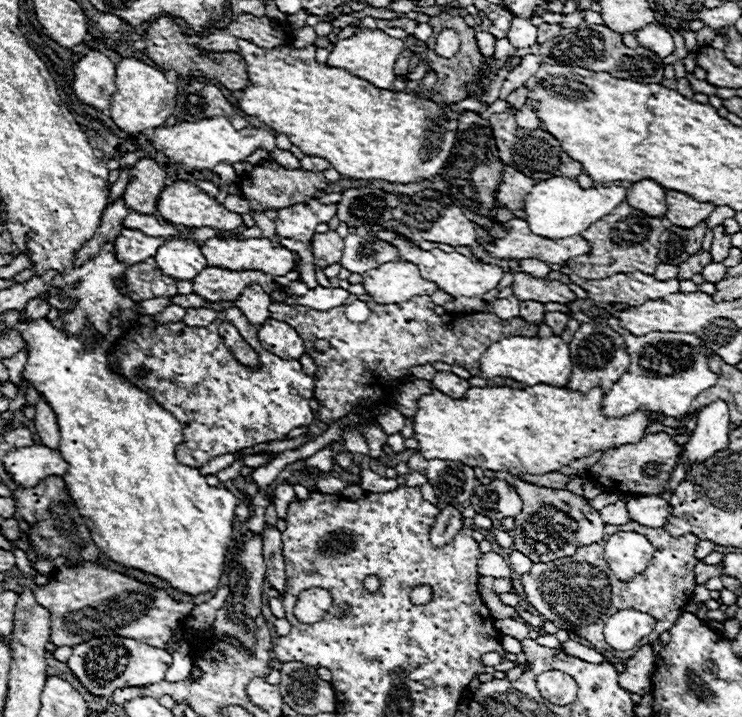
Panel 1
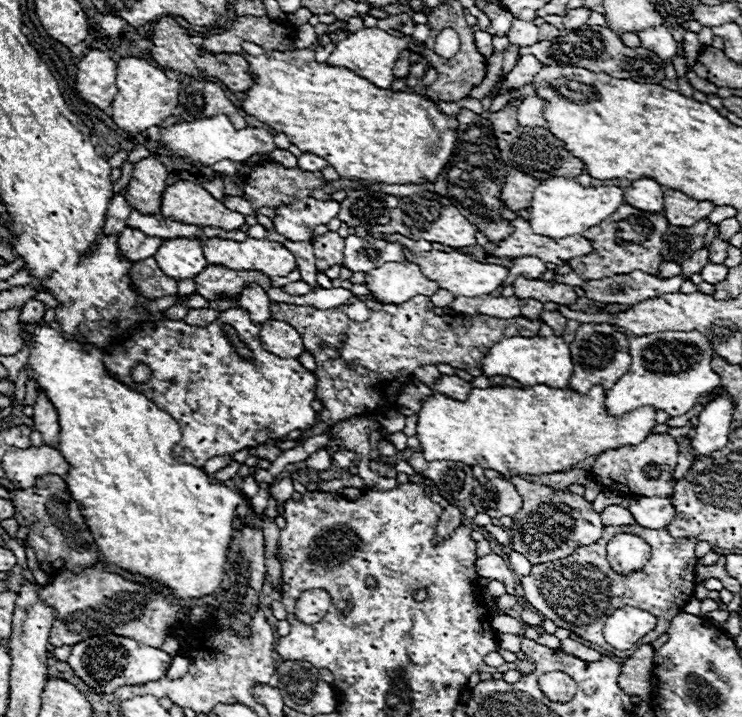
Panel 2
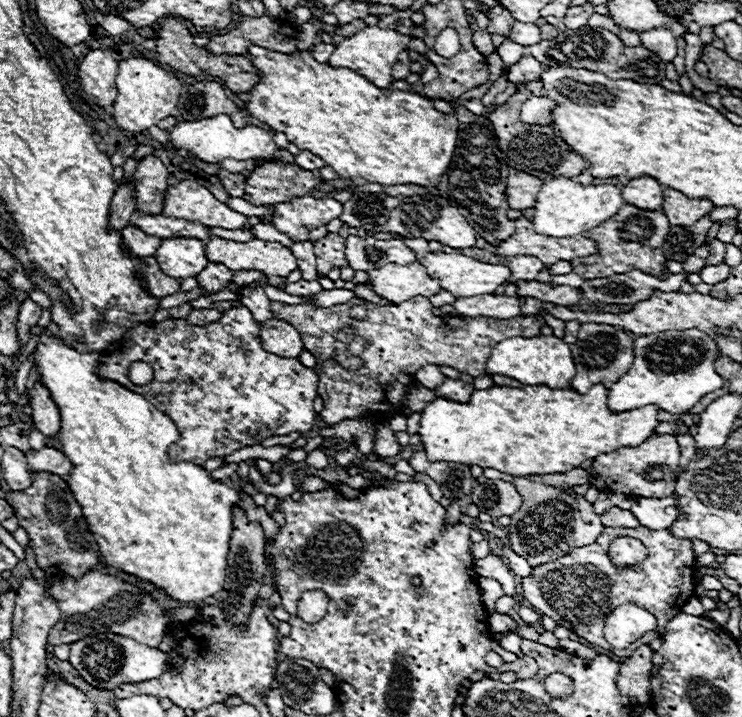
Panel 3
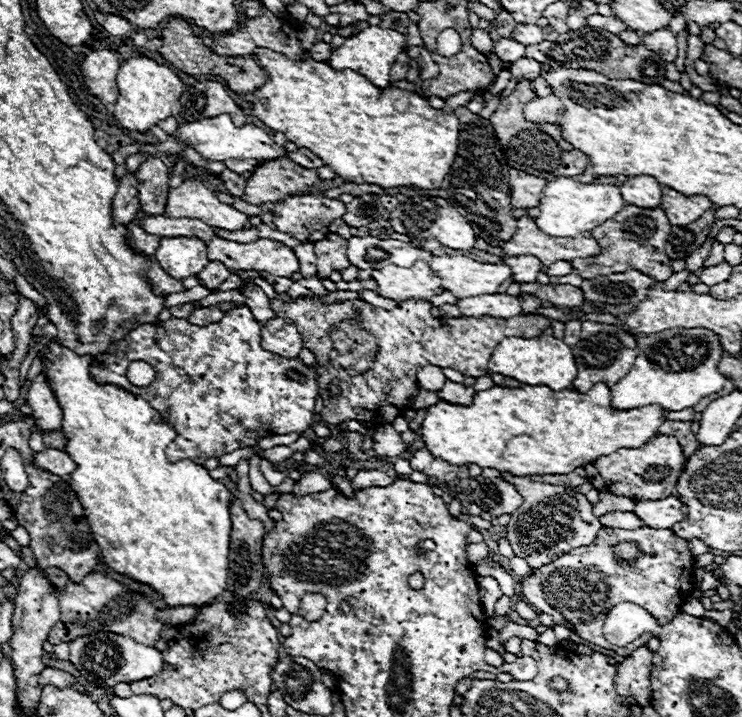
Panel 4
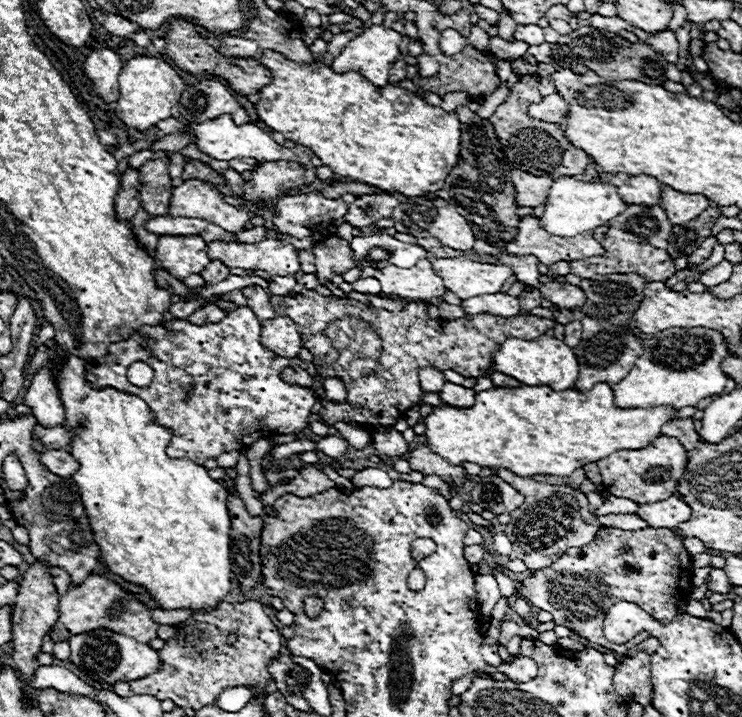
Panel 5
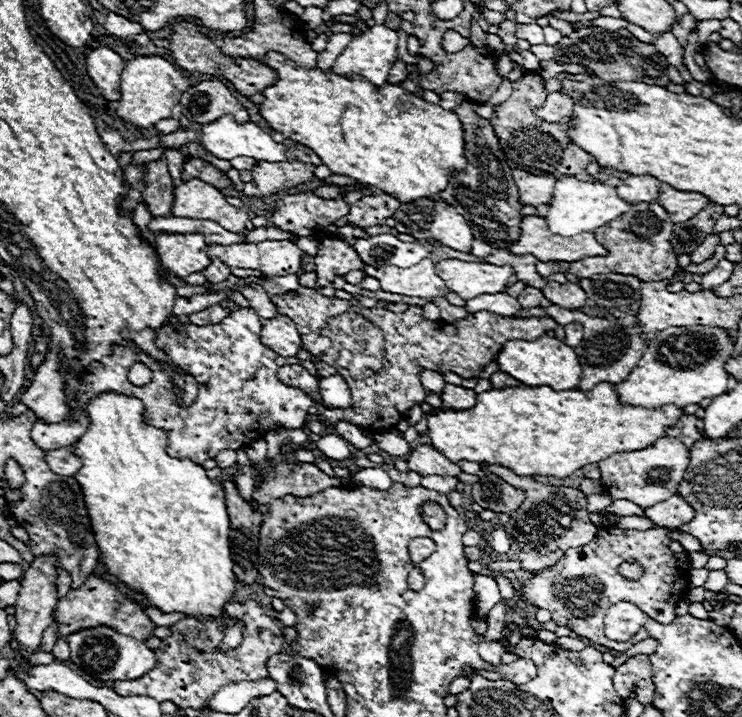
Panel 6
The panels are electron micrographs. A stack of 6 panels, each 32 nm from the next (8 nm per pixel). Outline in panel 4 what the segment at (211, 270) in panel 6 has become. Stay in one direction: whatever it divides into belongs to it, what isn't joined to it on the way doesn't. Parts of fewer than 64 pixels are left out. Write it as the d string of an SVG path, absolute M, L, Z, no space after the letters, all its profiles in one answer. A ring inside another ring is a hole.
M210 262L210 266L206 266L206 270L202 270L202 274L198 274L198 280L200 280L200 284L202 284L204 288L216 290L216 288L218 288L222 282L226 282L230 276L232 276L232 272L230 272L226 266L222 266L222 264L218 264L218 262Z

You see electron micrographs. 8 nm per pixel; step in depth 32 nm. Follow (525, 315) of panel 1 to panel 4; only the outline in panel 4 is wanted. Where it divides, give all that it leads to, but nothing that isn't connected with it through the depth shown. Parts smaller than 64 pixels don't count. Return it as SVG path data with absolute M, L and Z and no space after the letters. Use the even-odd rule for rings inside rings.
M520 294L518 300L522 302L522 312L524 314L534 314L534 310L538 310L542 306L542 300L540 298L534 298L534 296L524 296Z

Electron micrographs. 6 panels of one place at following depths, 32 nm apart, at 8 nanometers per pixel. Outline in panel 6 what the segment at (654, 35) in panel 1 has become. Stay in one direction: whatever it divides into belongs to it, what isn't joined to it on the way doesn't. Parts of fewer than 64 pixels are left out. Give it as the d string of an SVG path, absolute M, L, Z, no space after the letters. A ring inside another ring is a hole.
M662 32L662 34L658 34L658 36L652 40L652 46L654 46L660 54L664 54L664 58L668 60L668 64L672 64L672 66L676 66L676 68L680 70L685 84L692 80L688 69L682 64L682 46L680 46L680 42L674 38L672 32Z

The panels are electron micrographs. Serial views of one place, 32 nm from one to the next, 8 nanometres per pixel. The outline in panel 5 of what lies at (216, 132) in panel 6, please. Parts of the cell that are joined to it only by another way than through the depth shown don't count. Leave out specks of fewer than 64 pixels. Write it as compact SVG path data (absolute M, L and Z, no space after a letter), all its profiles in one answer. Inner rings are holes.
M222 114L214 120L206 120L206 122L198 122L198 124L190 124L190 126L184 126L182 132L190 132L194 136L194 144L198 146L200 152L204 152L206 156L210 158L216 158L216 160L230 160L230 158L254 158L258 162L272 162L272 160L292 160L292 162L300 162L304 166L310 166L310 168L318 168L318 166L324 166L322 160L312 152L308 150L306 146L296 146L292 150L276 144L270 134L266 134L262 128L258 128L256 124L242 124L242 126L236 126L232 116L230 114Z

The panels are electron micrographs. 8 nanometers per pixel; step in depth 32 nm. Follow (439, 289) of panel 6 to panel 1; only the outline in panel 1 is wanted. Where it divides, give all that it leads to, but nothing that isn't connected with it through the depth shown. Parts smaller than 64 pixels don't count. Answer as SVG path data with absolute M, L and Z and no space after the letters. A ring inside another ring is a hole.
M386 262L374 270L368 270L366 274L362 274L362 286L376 304L400 304L410 300L412 296L430 296L438 290L434 282L426 282L420 276L418 266L414 266L412 262Z

